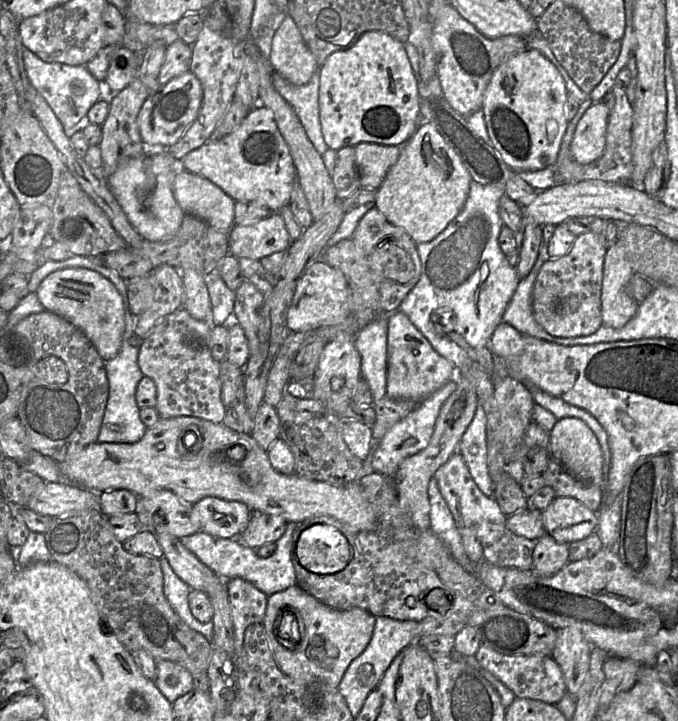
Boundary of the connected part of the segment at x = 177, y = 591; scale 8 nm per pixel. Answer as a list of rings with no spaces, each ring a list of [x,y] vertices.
[[[166,558],[160,559],[160,567],[163,574],[164,595],[171,607],[190,628],[211,642],[213,636],[212,622],[199,622],[189,608],[188,595],[192,591],[191,588],[174,573]]]

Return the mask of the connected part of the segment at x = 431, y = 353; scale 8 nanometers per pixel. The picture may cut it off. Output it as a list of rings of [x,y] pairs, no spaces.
[[[397,310],[388,315],[387,397],[419,403],[455,378],[457,369],[433,349],[406,314]]]

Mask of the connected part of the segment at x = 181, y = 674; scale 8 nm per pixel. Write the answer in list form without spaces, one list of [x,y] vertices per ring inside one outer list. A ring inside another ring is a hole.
[[[168,660],[156,662],[156,687],[171,703],[193,689],[193,676],[181,665]]]

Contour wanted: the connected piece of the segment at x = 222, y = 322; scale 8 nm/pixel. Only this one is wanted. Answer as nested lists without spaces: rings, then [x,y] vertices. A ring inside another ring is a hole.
[[[217,270],[204,276],[212,305],[211,326],[226,326],[230,314],[233,313],[236,293],[230,290]]]

